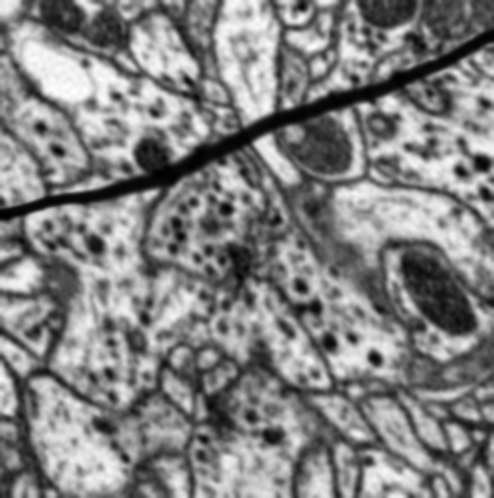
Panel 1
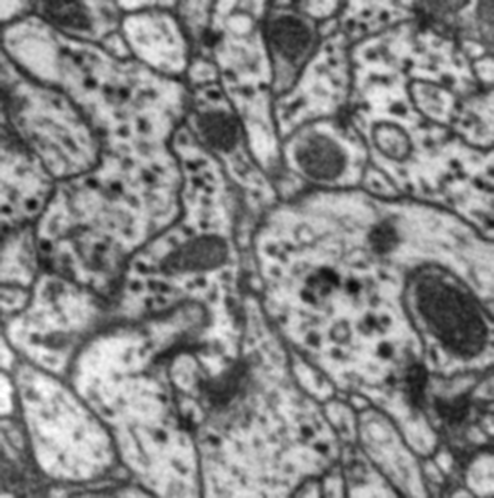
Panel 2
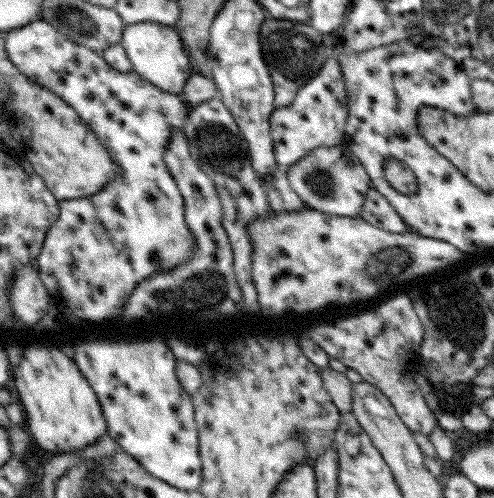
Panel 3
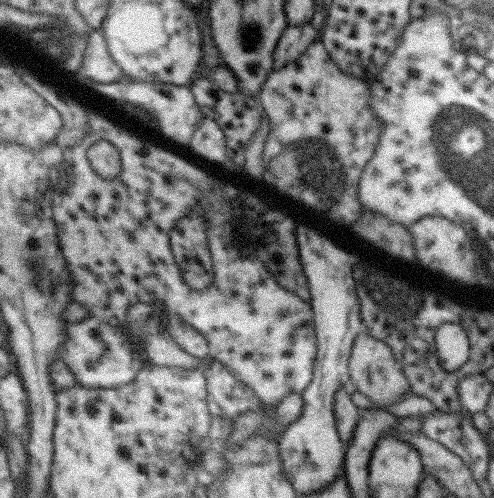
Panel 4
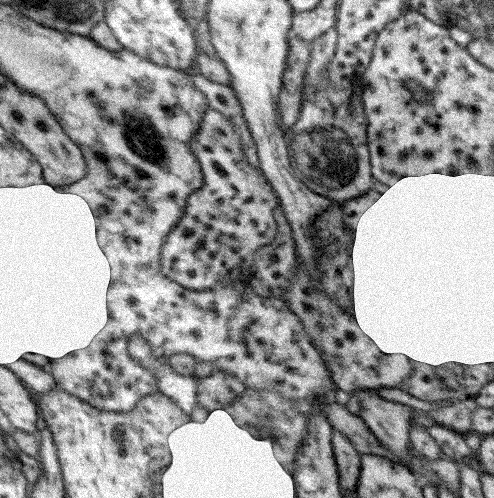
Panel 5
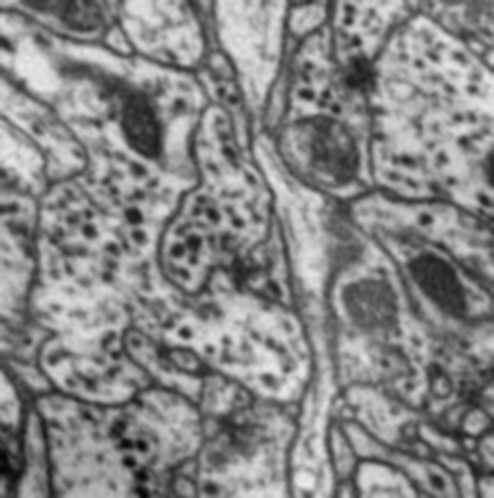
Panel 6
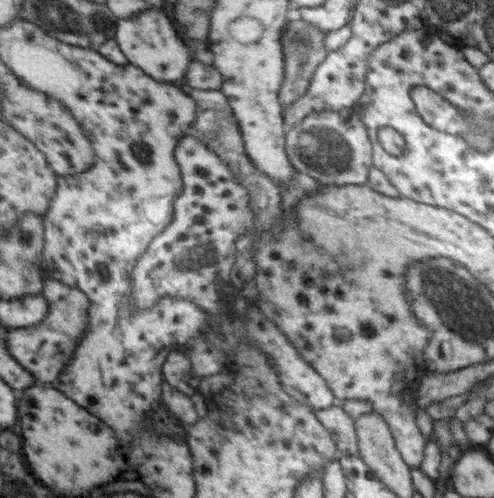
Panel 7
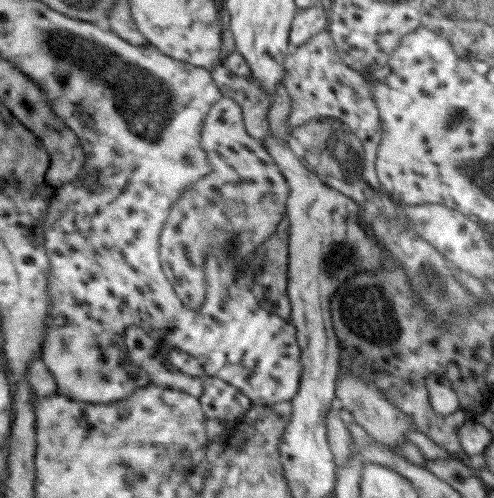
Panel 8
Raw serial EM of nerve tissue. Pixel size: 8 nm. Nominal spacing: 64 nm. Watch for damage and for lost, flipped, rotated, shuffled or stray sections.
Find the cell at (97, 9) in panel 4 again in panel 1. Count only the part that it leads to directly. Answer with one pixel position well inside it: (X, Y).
(133, 4)

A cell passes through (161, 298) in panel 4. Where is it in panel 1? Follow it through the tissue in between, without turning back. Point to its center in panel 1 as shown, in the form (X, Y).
(87, 211)

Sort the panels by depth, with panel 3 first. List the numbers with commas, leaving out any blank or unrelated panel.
3, 2, 7, 1, 5, 6, 8, 4

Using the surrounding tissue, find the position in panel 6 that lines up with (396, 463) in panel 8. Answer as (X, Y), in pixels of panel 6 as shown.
(393, 454)

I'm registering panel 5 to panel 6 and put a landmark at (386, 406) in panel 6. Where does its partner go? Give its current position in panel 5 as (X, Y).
(390, 405)

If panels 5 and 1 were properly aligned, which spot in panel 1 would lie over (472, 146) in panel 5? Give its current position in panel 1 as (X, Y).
(480, 147)

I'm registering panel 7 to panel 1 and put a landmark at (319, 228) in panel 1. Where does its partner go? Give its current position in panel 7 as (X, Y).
(320, 239)

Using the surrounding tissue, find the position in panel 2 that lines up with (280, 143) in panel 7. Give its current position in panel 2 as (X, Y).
(276, 145)

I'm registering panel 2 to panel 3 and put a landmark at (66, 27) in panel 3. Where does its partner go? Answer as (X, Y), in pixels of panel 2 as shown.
(65, 20)

